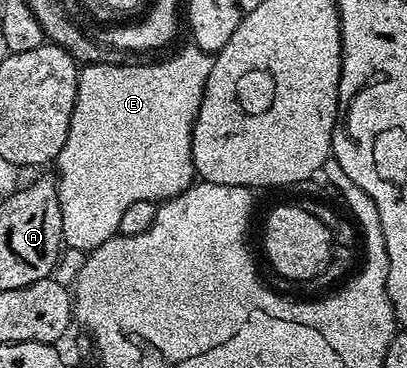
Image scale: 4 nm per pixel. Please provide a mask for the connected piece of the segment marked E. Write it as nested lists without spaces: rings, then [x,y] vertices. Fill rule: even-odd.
[[[188,46],[180,50],[176,56],[160,59],[158,64],[141,66],[140,64],[88,64],[79,73],[79,85],[77,86],[77,98],[73,106],[73,118],[69,122],[69,134],[65,138],[65,146],[61,146],[57,157],[59,164],[59,176],[57,183],[59,186],[59,201],[61,202],[61,222],[63,223],[63,242],[69,249],[76,248],[80,254],[86,254],[91,249],[101,246],[109,237],[116,235],[120,231],[119,223],[123,220],[123,215],[134,206],[138,200],[155,200],[162,202],[172,200],[177,194],[181,194],[186,188],[191,187],[196,179],[197,173],[195,163],[191,157],[191,139],[195,129],[195,119],[201,106],[201,98],[205,90],[205,82],[209,78],[211,69],[212,53],[203,52],[200,48]]]

